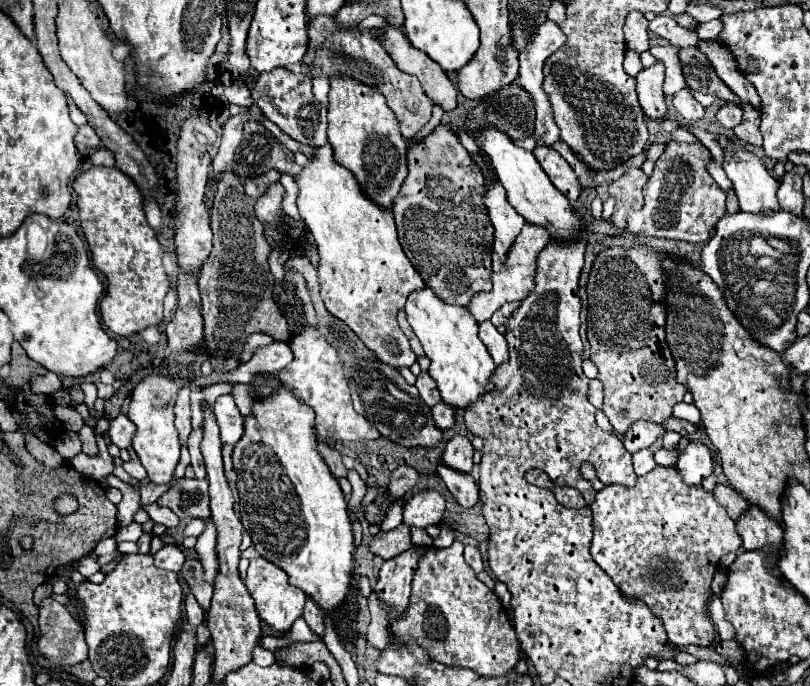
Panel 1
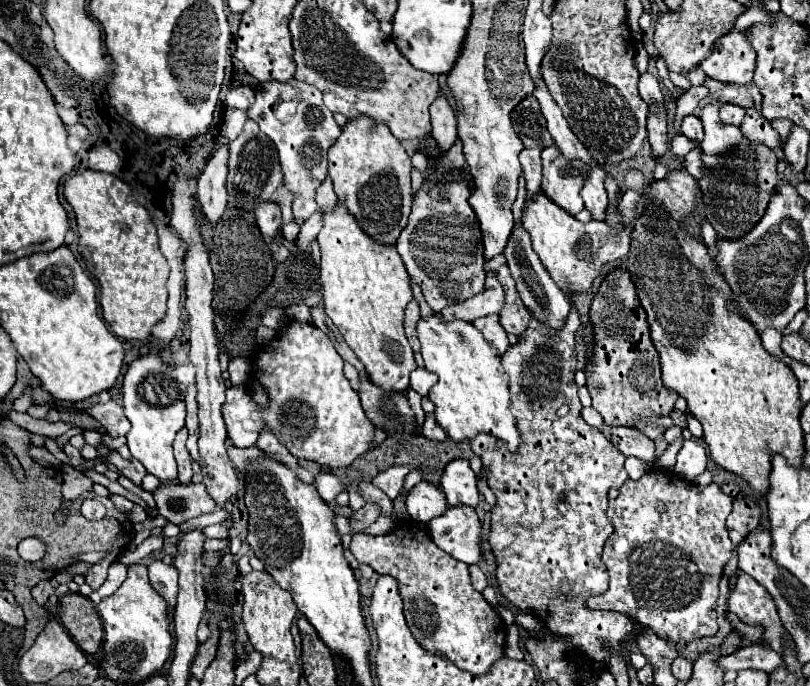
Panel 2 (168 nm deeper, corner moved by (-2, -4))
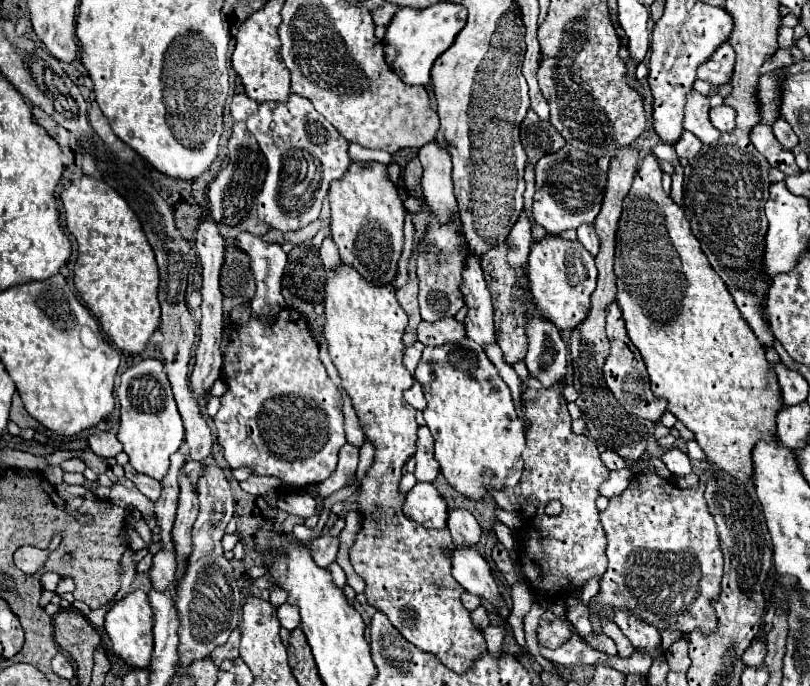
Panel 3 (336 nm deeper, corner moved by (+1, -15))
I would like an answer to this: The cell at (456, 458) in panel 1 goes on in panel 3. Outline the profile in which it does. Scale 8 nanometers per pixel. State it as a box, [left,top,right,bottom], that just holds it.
[448,507,482,545]

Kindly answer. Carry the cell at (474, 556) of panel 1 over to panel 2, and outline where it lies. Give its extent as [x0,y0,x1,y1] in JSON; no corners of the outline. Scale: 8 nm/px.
[469,566,487,592]

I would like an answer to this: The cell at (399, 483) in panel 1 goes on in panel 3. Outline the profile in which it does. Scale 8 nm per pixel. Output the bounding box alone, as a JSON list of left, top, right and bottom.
[310,533,340,567]

